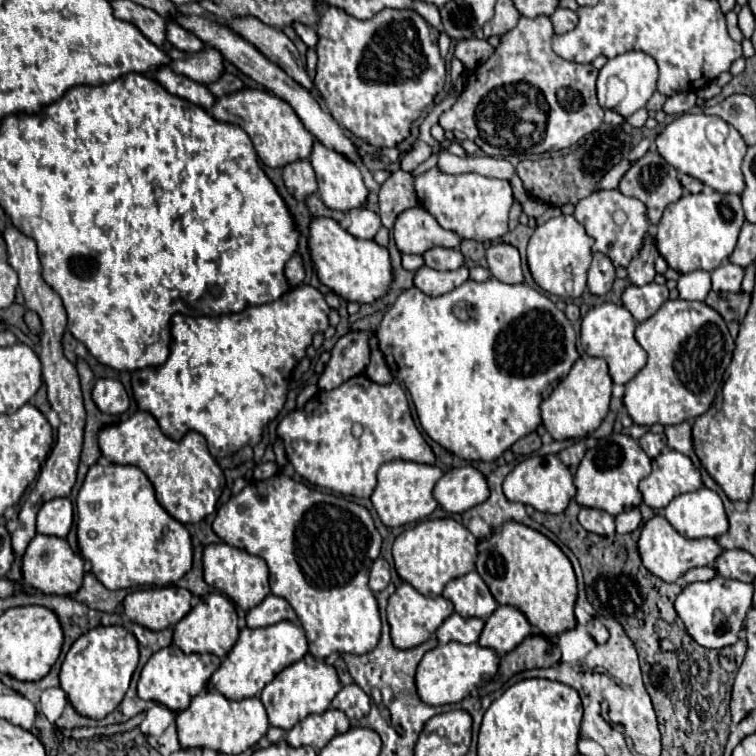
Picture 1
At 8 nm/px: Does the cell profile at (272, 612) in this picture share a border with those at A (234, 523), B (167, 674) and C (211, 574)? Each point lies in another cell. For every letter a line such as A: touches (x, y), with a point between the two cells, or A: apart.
A: touches (288, 604)
B: apart
C: touches (259, 602)

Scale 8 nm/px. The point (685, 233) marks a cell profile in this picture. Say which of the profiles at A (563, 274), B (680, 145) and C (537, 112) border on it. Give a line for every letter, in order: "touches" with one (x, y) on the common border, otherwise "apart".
A: apart
B: touches (721, 192)
C: apart

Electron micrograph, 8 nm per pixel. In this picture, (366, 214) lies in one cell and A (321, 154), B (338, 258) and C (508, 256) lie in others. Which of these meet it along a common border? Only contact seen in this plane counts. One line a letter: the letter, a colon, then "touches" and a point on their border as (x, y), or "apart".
A: touches (355, 207)
B: touches (358, 237)
C: apart

